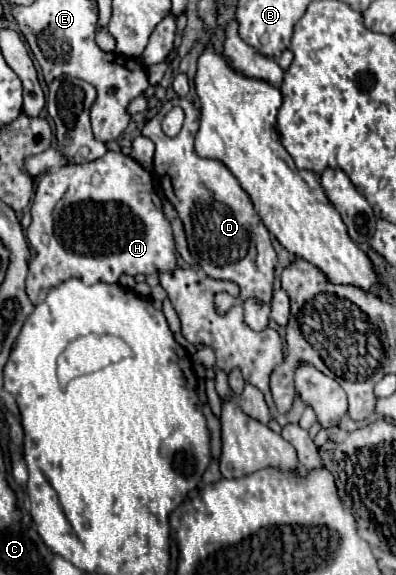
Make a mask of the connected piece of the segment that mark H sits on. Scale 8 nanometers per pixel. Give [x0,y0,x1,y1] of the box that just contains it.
[26,151,176,305]

